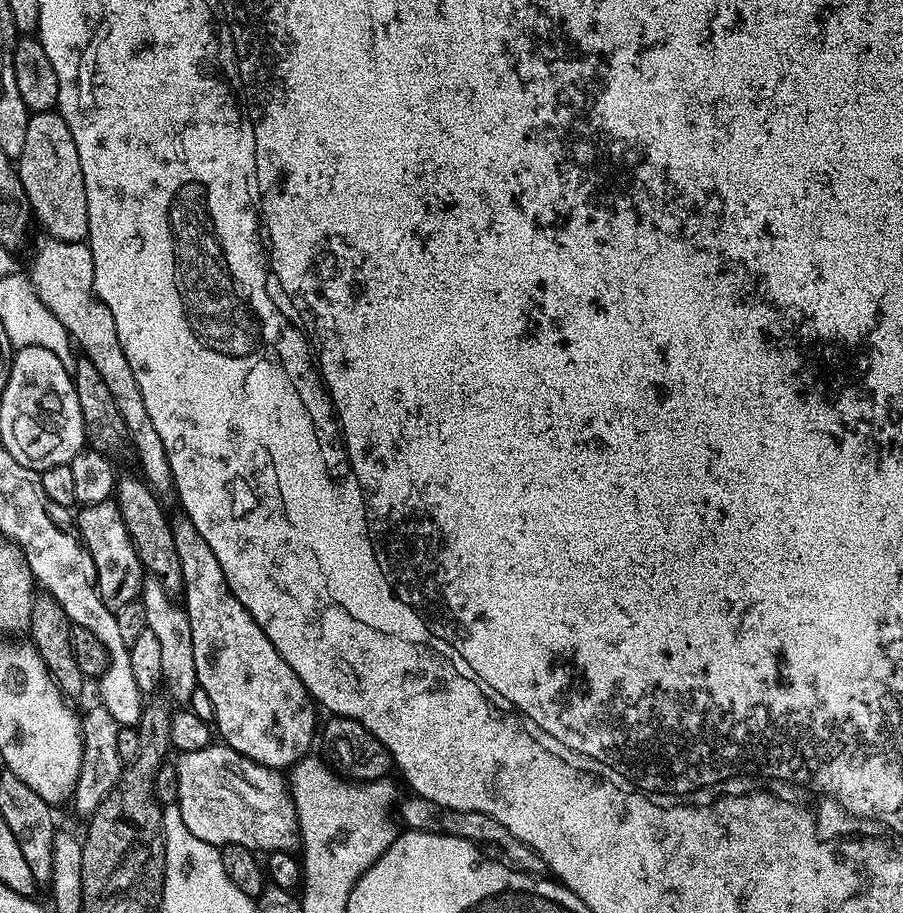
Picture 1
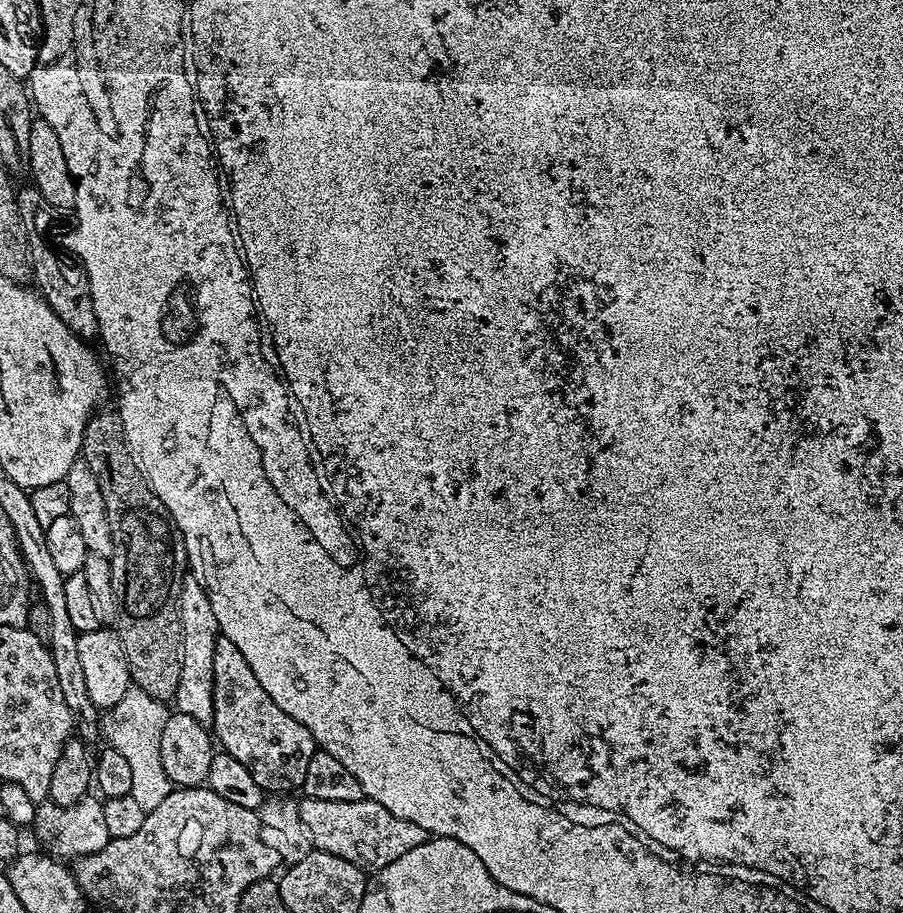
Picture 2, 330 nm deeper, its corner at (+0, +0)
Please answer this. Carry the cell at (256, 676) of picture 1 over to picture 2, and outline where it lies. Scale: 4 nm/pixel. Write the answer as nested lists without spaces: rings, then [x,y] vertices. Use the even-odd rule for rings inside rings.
[[[222,635],[214,646],[214,718],[210,728],[219,747],[238,758],[265,793],[292,794],[295,788],[303,789],[306,766],[318,751],[310,730],[298,718],[290,718],[286,710],[278,710],[274,698],[262,690],[262,682],[250,670],[250,662],[242,658],[242,650]]]

